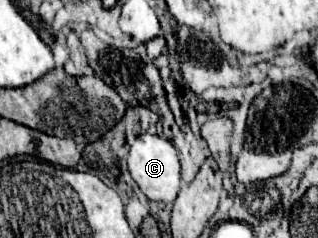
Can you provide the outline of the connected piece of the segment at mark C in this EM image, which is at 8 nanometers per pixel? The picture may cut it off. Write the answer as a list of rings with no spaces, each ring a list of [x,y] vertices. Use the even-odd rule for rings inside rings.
[[[143,134],[137,138],[137,142],[131,146],[129,158],[127,158],[127,166],[129,172],[133,176],[133,180],[139,184],[141,192],[155,202],[173,202],[181,190],[181,168],[179,168],[179,158],[177,158],[177,150],[175,146],[161,138],[161,136],[151,136],[151,134]]]

